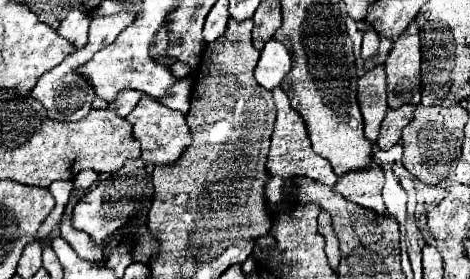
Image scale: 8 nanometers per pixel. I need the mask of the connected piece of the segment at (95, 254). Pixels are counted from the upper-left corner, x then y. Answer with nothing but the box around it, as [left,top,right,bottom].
[60,217,104,263]

